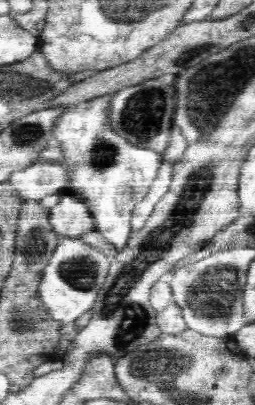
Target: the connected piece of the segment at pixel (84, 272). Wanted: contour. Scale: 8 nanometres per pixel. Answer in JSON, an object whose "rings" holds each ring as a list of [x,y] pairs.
{"rings":[[[58,237],[57,246],[46,266],[45,278],[40,286],[40,297],[53,318],[67,323],[93,308],[102,286],[105,285],[110,266],[111,258],[82,238]]]}

